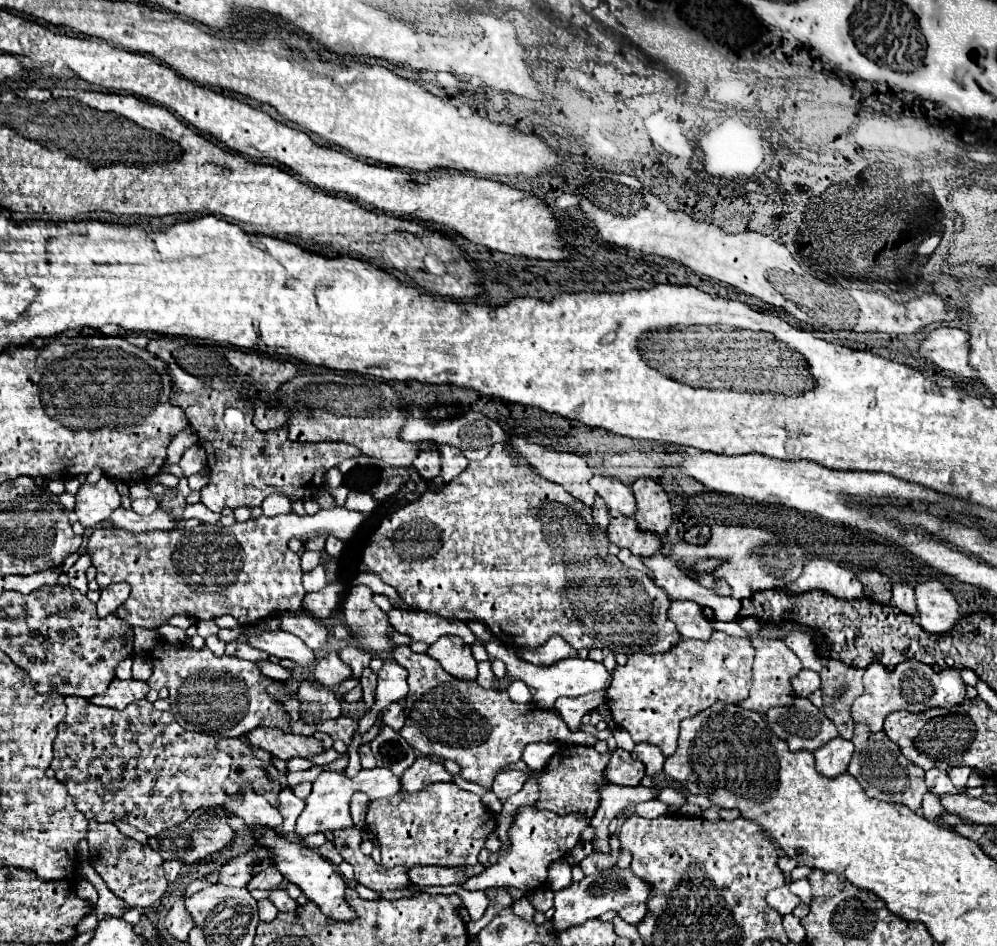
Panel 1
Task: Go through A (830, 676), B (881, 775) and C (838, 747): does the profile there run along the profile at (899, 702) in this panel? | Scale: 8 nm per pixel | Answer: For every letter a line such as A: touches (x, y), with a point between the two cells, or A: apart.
A: touches (857, 697)
B: touches (868, 726)
C: apart

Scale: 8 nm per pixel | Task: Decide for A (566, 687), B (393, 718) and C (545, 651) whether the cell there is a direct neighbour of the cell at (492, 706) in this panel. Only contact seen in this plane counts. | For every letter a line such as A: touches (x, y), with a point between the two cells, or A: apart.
A: touches (541, 707)
B: touches (405, 719)
C: apart

